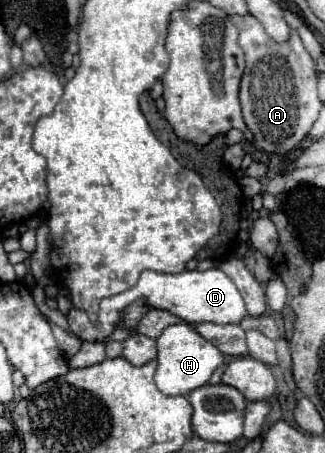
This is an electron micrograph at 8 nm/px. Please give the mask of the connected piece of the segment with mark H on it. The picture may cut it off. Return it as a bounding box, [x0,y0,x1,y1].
[155,321,225,395]

